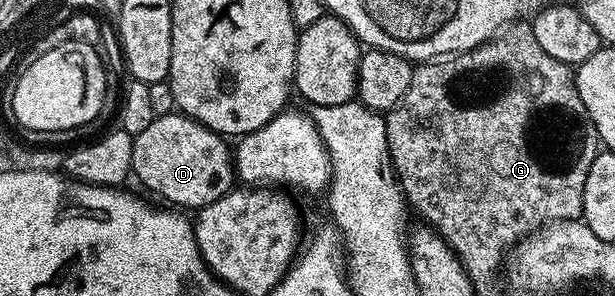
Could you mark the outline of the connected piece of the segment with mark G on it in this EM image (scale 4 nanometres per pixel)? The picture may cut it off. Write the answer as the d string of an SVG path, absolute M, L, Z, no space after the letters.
M515 23L505 31L487 40L470 52L460 52L449 58L439 58L433 62L422 62L414 68L412 82L404 94L404 98L395 108L391 108L386 116L386 133L388 148L395 172L405 189L404 195L409 207L414 208L439 232L441 239L462 263L463 268L495 268L507 259L506 251L521 236L529 234L533 228L541 224L553 225L555 222L574 222L581 217L584 202L584 182L588 179L588 166L592 166L596 148L590 145L596 133L591 125L590 116L584 110L584 102L580 102L578 90L574 87L571 65L552 58L552 54L544 54L544 46L536 42L536 34L529 23Z

